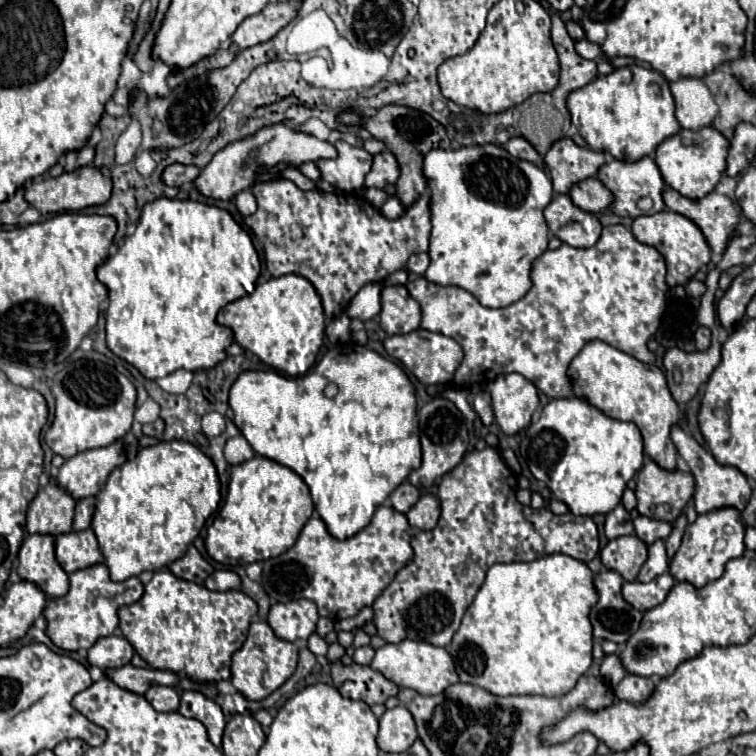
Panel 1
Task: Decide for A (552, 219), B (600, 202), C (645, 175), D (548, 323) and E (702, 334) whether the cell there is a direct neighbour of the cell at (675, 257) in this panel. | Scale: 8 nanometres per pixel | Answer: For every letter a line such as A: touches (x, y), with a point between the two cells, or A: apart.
A: apart
B: apart
C: touches (649, 214)
D: touches (657, 251)
E: apart

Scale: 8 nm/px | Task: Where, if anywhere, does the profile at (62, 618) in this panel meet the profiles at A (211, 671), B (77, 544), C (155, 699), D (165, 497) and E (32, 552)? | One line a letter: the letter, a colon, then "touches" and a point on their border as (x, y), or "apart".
A: touches (128, 604)
B: touches (87, 566)
C: apart
D: touches (117, 580)
E: touches (63, 594)

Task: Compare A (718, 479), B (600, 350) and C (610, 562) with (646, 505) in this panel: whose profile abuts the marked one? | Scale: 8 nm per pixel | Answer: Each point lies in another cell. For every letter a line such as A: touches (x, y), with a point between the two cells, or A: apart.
A: touches (694, 486)
B: touches (661, 466)
C: apart

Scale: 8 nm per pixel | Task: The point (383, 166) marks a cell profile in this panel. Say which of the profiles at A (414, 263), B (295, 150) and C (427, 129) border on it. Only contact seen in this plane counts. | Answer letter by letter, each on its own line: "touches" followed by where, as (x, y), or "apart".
A: apart
B: apart
C: touches (398, 163)

